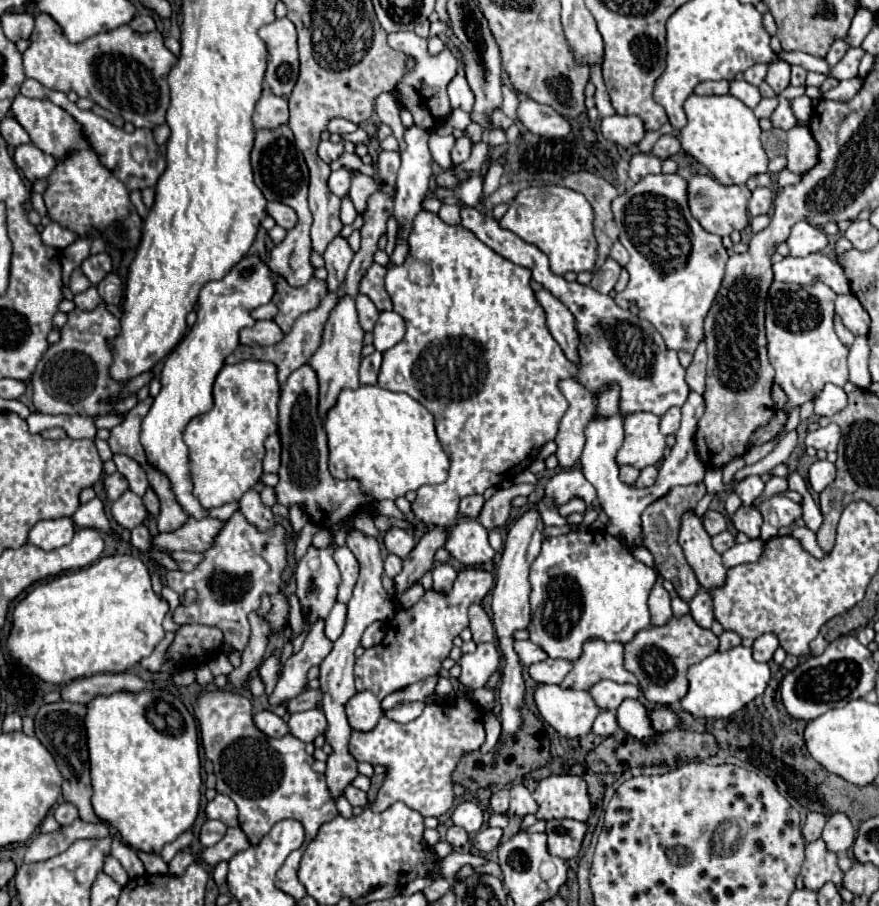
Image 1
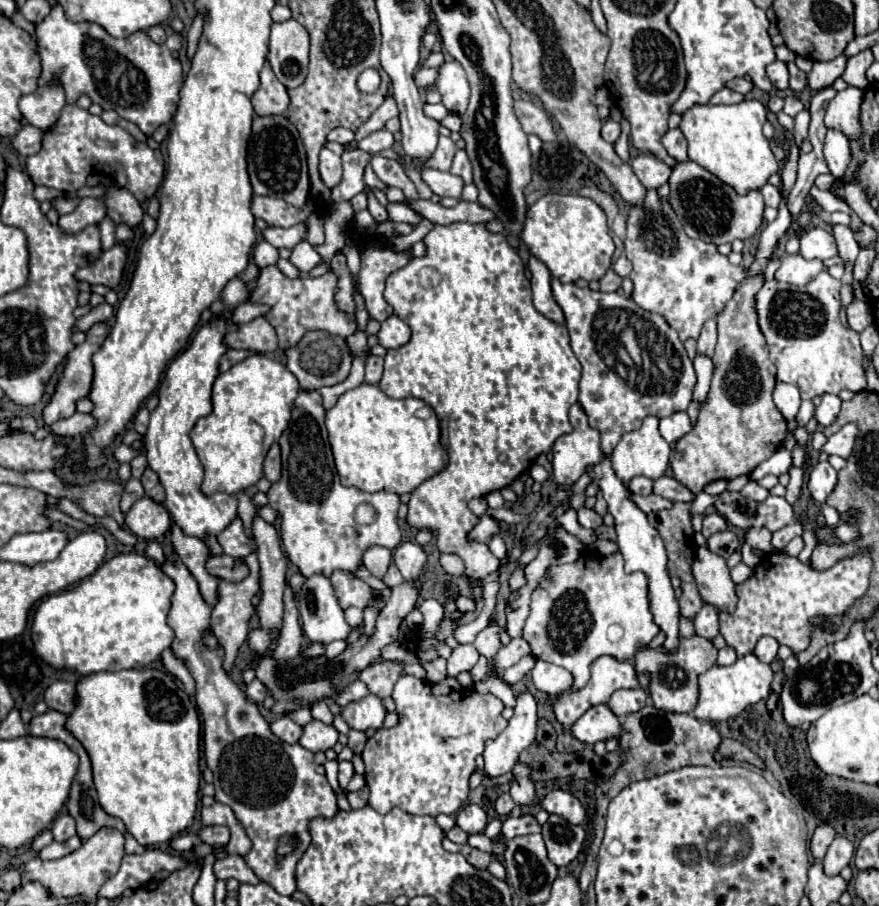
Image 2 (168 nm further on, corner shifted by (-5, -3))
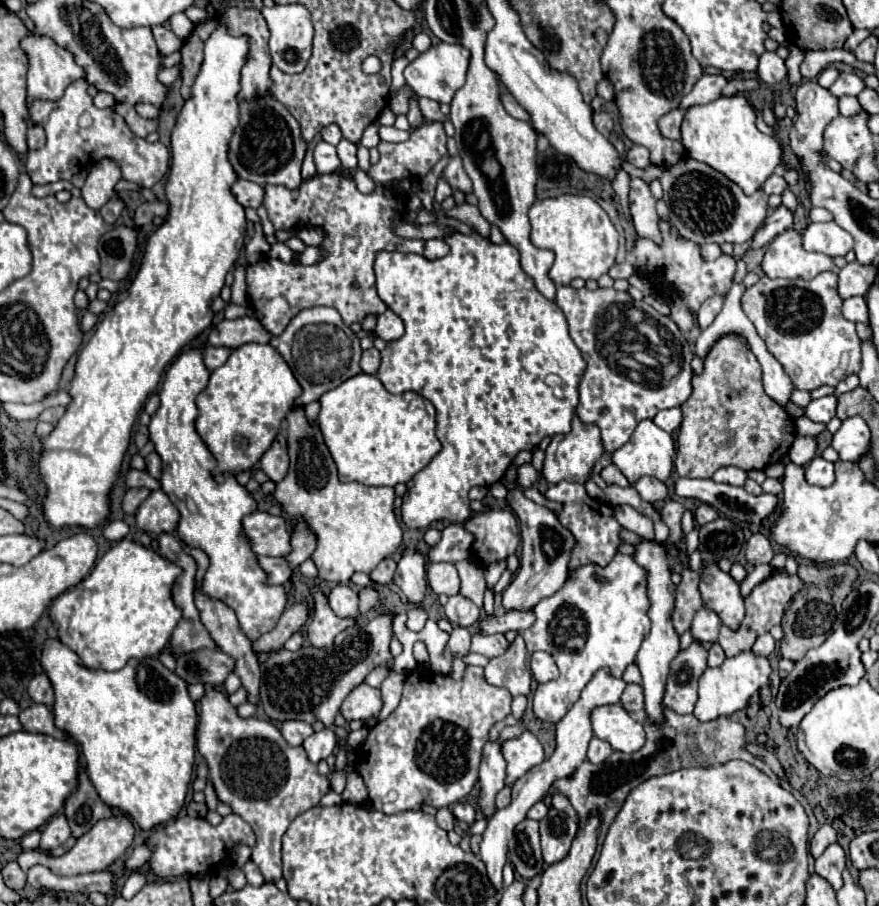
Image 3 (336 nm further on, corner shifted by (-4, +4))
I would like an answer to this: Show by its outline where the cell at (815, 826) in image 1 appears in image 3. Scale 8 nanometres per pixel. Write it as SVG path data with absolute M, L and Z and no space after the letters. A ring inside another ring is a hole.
M822 825L816 831L816 835L812 837L812 841L810 841L810 853L812 853L812 857L818 859L824 853L824 849L828 845L832 845L832 843L836 843L836 831L834 831L834 827L832 825Z

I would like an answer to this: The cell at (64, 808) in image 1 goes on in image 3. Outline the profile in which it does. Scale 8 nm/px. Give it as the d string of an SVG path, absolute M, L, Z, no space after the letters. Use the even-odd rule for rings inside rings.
M60 813L48 821L48 825L42 829L42 841L40 841L40 851L50 851L54 847L60 847L66 839L70 837L70 827L66 817Z

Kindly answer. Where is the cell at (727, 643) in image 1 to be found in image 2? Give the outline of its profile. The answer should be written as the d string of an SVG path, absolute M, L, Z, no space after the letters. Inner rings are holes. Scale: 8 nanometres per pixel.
M725 646L725 648L719 650L719 658L717 658L717 664L719 666L729 666L735 660L737 660L737 654L735 654L735 650L731 646Z

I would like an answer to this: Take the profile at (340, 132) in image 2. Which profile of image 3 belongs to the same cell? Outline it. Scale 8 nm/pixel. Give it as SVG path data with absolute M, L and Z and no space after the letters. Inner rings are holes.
M328 125L328 127L324 127L320 133L322 133L322 139L324 139L326 143L330 143L330 145L338 145L338 141L342 139L342 133L340 133L338 125Z

